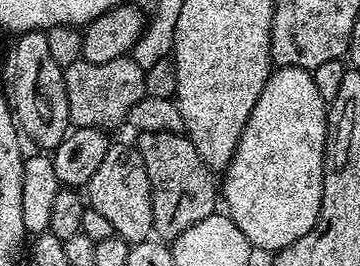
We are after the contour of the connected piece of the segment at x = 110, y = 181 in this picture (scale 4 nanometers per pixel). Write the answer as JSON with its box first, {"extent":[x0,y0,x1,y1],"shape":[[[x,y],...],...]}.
{"extent":[84,142,154,245],"shape":[[[111,142],[104,161],[92,173],[92,181],[84,188],[88,206],[96,209],[112,225],[114,234],[127,239],[131,245],[151,238],[154,222],[152,221],[152,193],[148,181],[148,169],[144,169],[144,157],[140,157],[137,146]]]}

